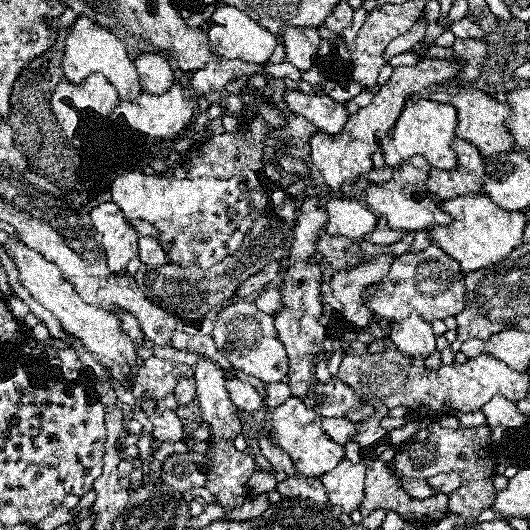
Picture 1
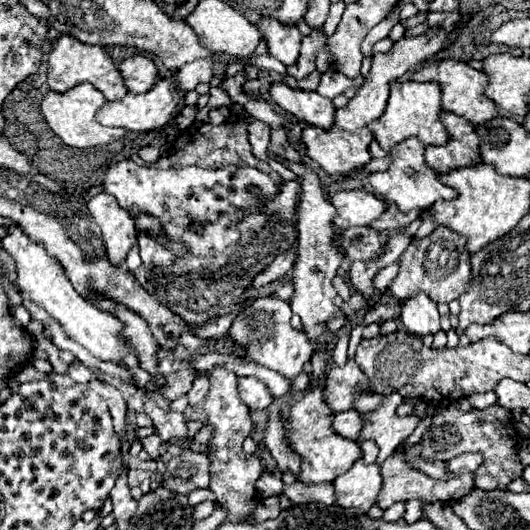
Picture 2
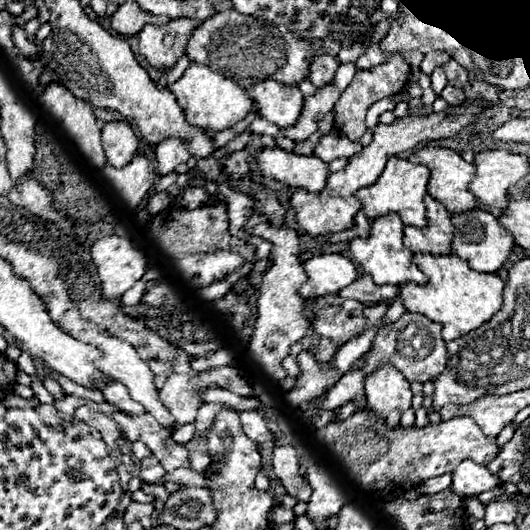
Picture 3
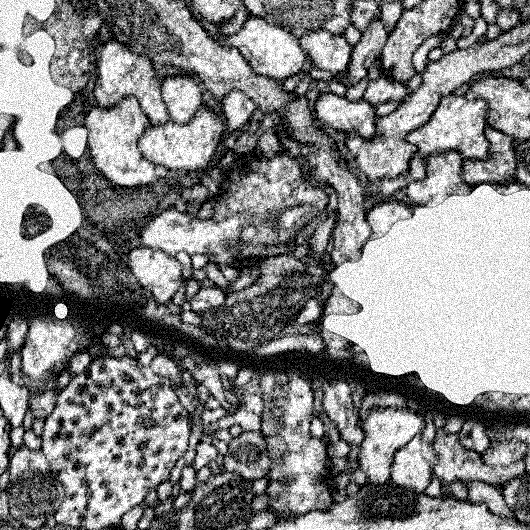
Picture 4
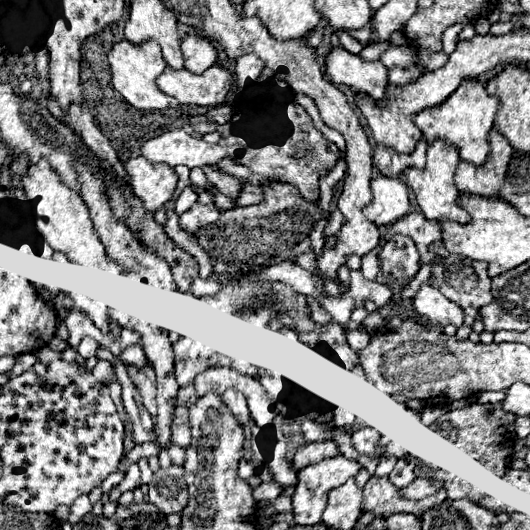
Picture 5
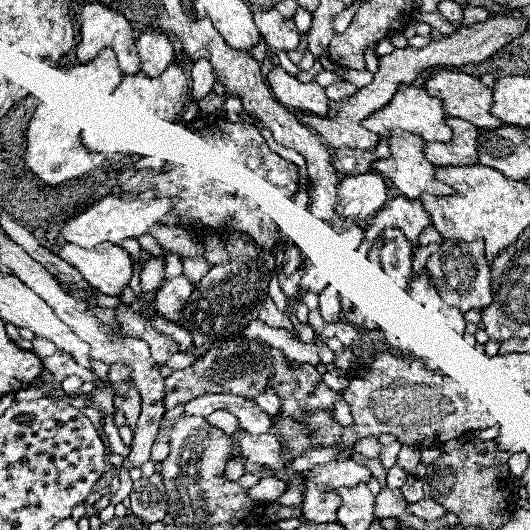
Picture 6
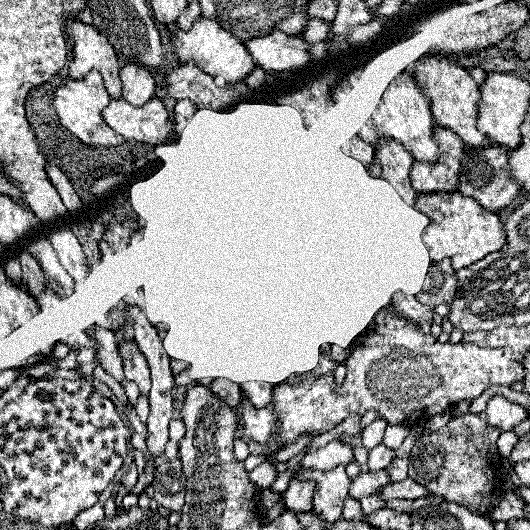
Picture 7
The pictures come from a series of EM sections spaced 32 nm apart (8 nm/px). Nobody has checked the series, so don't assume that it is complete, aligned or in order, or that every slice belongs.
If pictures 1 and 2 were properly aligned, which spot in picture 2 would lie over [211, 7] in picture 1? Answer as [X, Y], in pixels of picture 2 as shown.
[194, 0]

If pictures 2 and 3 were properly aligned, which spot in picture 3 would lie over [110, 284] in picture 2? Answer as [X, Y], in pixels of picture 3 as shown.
[96, 319]

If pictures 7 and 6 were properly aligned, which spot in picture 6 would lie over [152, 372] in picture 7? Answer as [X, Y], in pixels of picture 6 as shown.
[144, 403]

